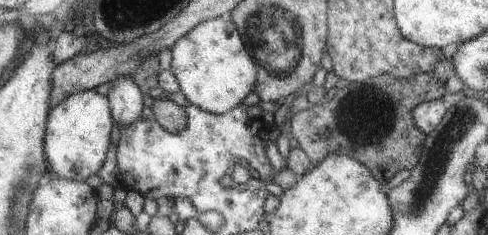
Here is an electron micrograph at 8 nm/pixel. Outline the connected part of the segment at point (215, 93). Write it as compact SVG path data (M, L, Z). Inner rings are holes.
M228 16L214 17L191 30L173 50L171 69L180 81L183 94L192 105L226 114L244 105L244 100L257 89L258 62L246 46L237 22Z

